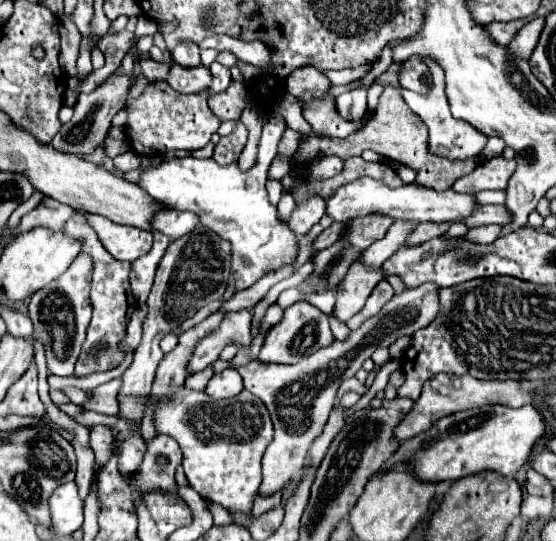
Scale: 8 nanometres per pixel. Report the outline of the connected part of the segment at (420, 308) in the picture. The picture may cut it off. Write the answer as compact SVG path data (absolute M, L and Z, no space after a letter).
M434 283L404 289L400 295L394 295L378 315L364 321L356 331L350 331L346 341L334 339L328 347L318 349L314 355L304 357L304 361L298 361L296 365L260 365L258 361L250 361L242 367L234 367L242 375L244 389L264 401L274 423L274 439L262 459L262 495L272 495L292 477L298 477L312 441L322 433L328 421L340 383L348 377L354 377L354 373L362 367L362 361L368 359L378 347L388 347L404 335L412 337L418 329L436 319L438 291L440 287Z

